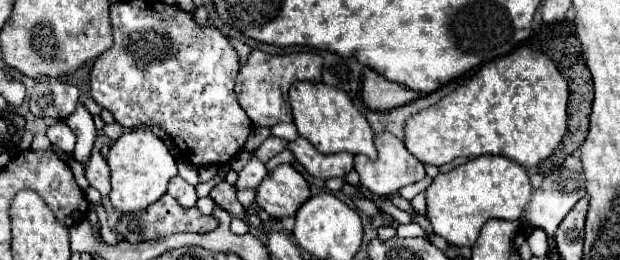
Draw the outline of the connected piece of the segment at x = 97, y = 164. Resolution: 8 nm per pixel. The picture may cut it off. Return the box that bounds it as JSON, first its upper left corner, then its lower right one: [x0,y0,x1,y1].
[83,136,111,196]

